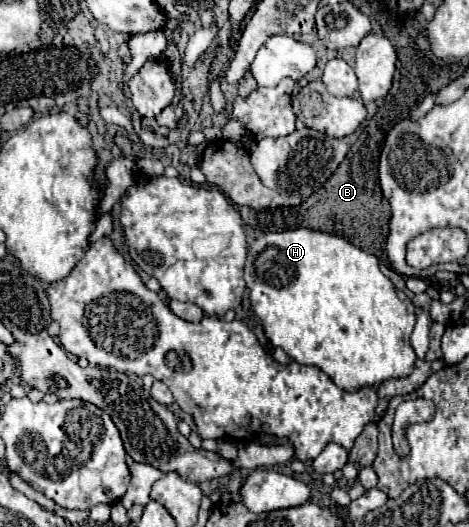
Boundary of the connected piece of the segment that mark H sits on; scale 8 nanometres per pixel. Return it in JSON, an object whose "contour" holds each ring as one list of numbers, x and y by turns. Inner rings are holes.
{"contour":[[296,228,296,230,286,230,286,232,268,232,268,234,262,234,260,238,256,238,256,242,248,250,246,268,244,268,244,280,246,280,248,288,250,288,252,310,260,318,270,344,280,346,290,356,290,360,294,360,298,364,320,366,334,380,334,384,338,388,354,392,354,390,360,390,364,386,380,386,384,380,404,378,404,376,408,376,414,370,416,354,414,354,414,348,410,346,410,334,412,334,412,328,414,328,414,322,416,322,416,314,414,314,412,300,402,290,396,290,396,286,380,272,378,258,374,254,368,254,368,252,356,248,348,240,344,240,340,236,326,234,326,232,308,230,308,228]]}

